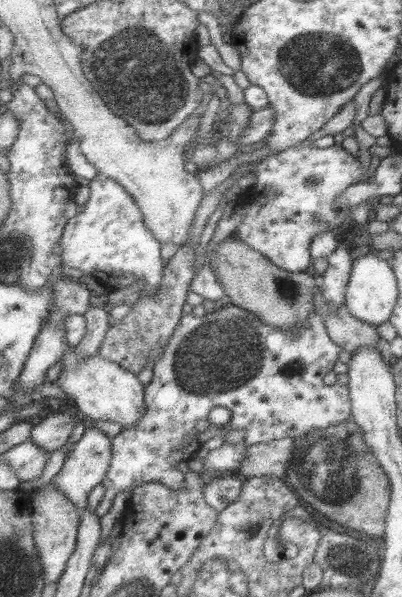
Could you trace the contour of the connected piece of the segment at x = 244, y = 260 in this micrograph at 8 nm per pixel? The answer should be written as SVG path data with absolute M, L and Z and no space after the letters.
M239 236L227 238L211 261L232 303L253 312L262 322L279 326L285 331L295 331L318 311L316 299L321 290L322 279L277 266L265 253L255 250Z

